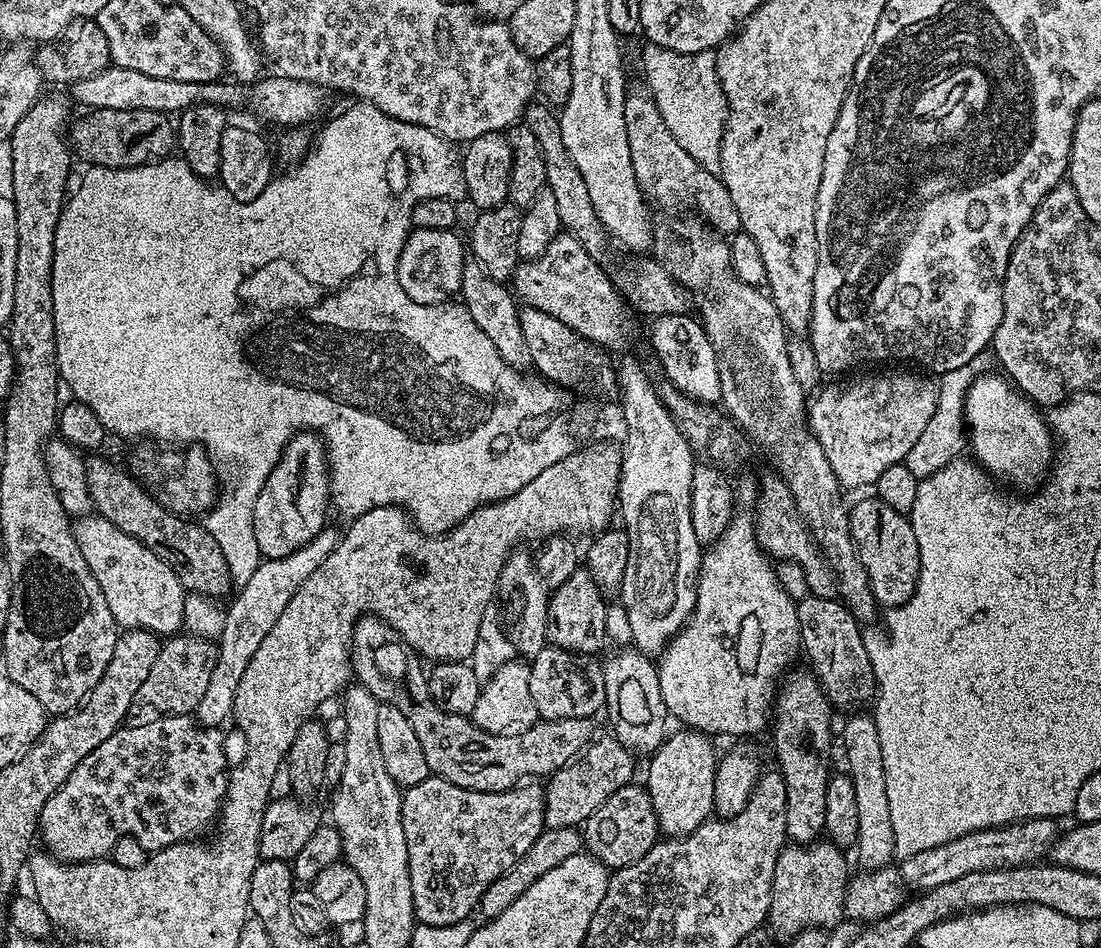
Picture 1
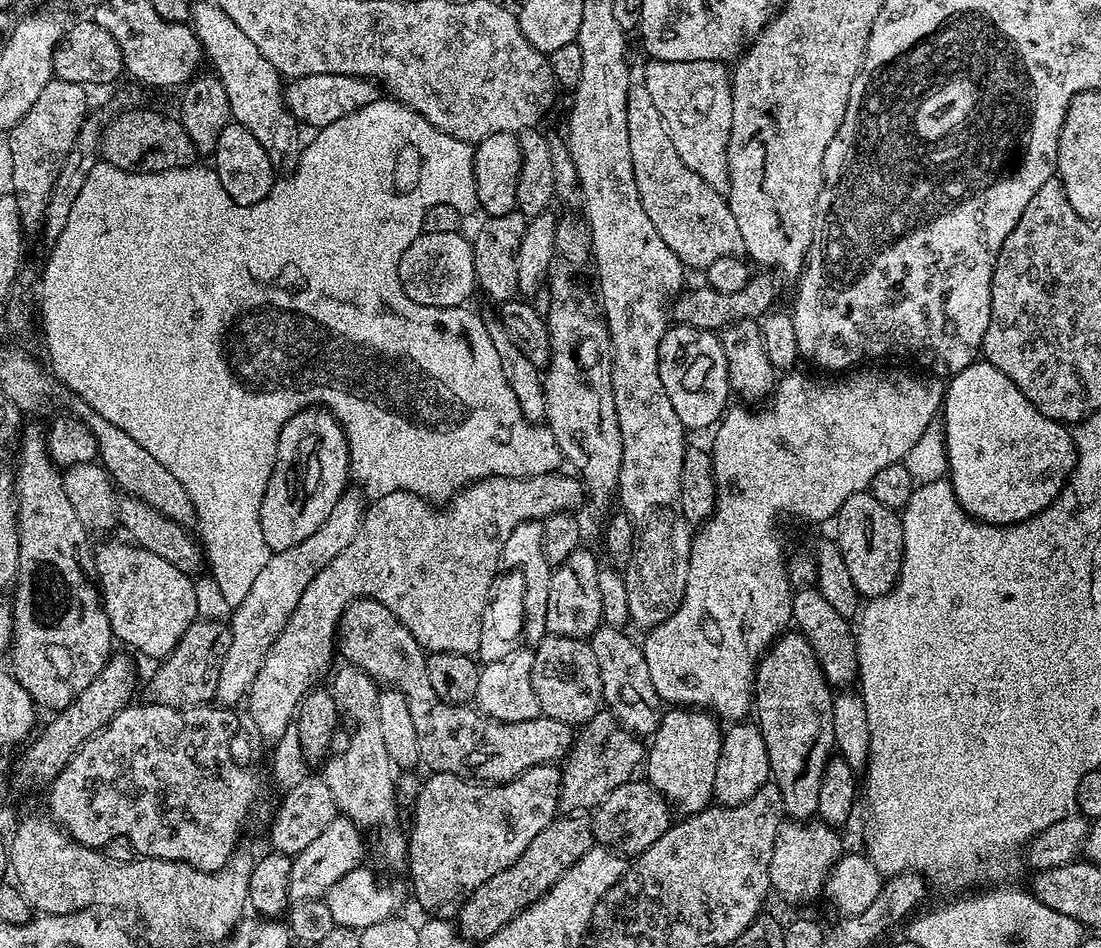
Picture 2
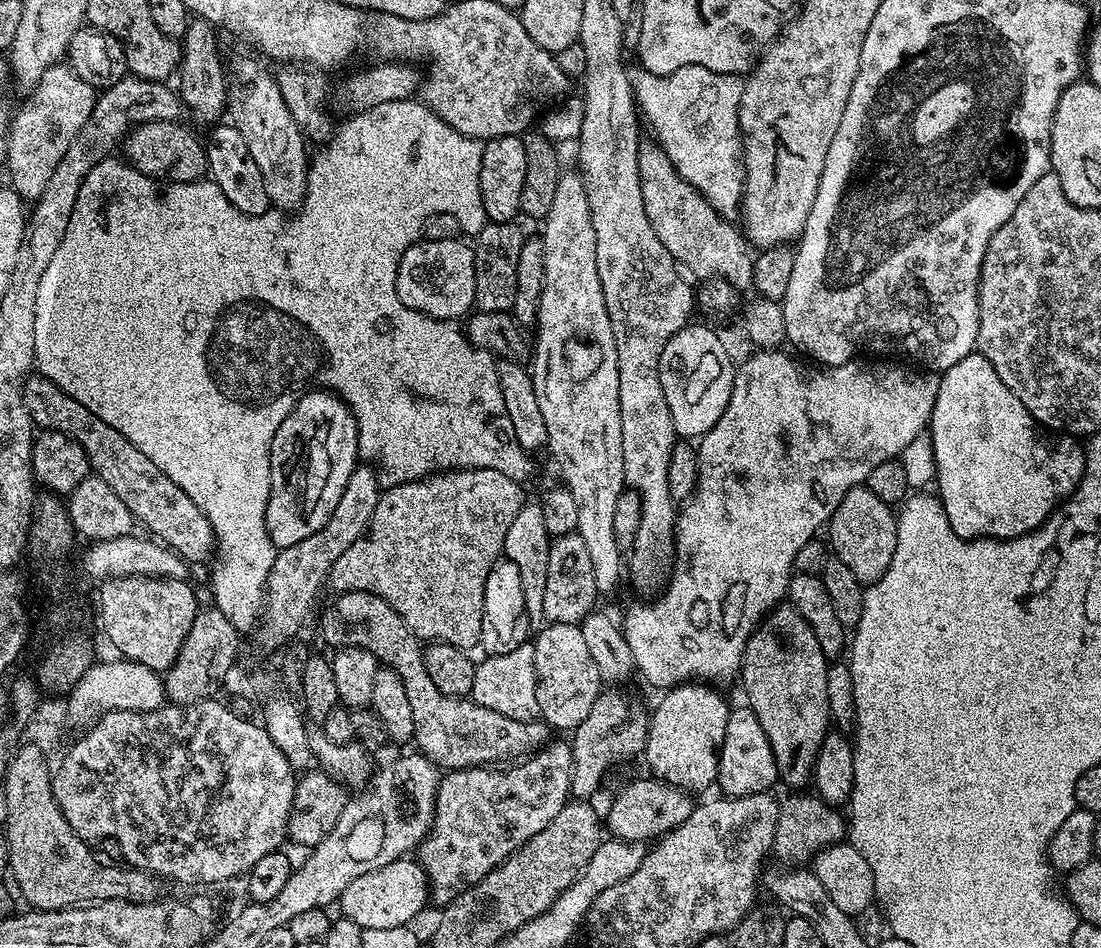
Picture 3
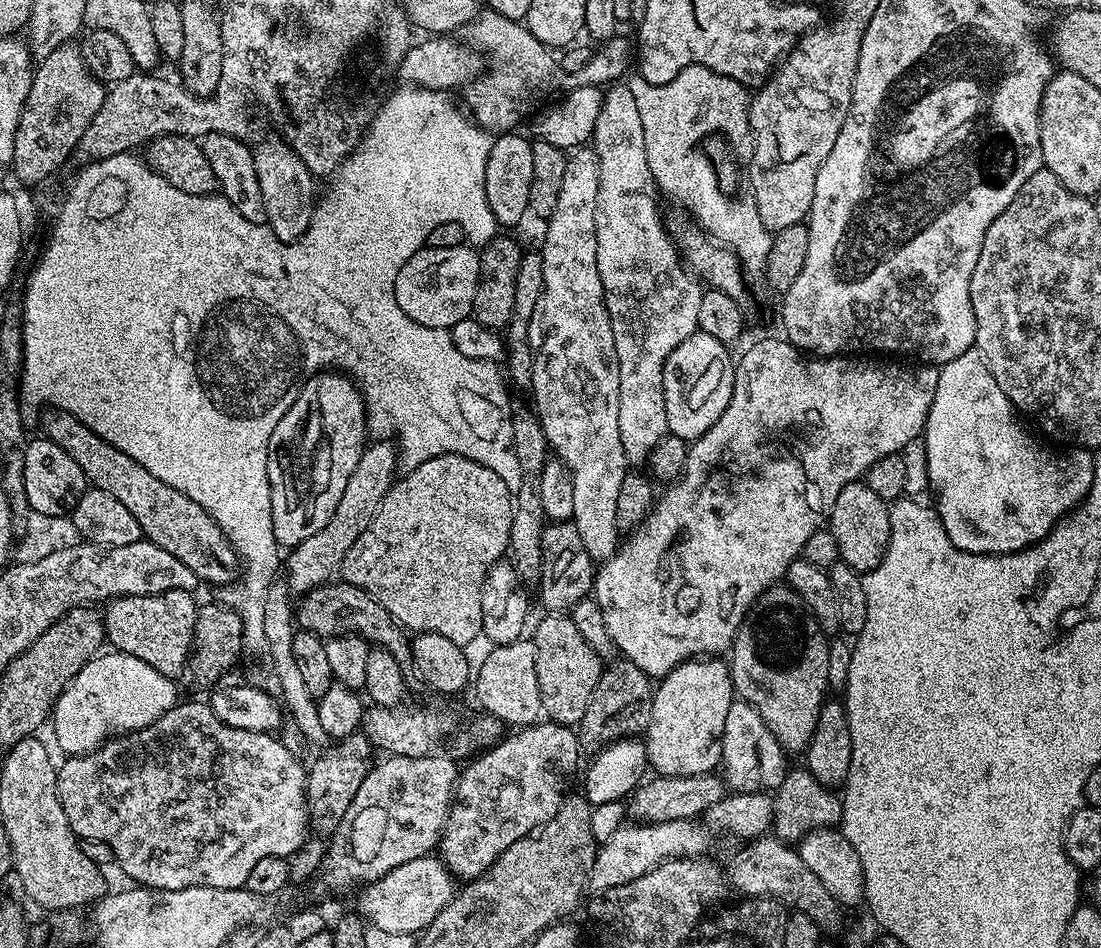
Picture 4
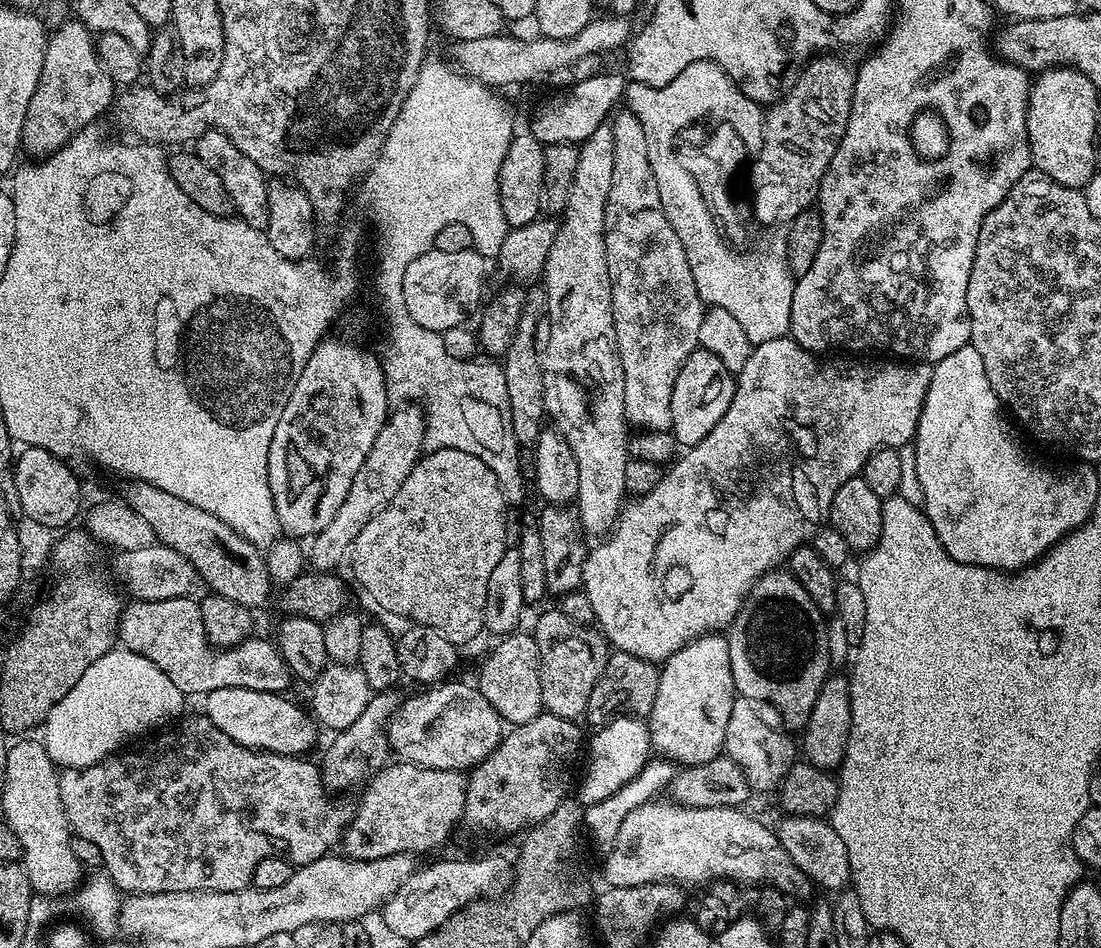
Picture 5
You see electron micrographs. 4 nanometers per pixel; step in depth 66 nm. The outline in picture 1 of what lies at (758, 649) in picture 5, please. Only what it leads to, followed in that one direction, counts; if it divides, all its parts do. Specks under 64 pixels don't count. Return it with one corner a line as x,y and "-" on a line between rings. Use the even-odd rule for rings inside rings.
792,670
783,677
774,697
774,715
770,720
772,732
772,748
776,751
775,767
780,773
786,786
786,834
794,844
814,844
824,836
826,826
826,786
830,769
828,769
828,751
832,748
832,712
833,705
829,704
823,688
815,675
807,671

